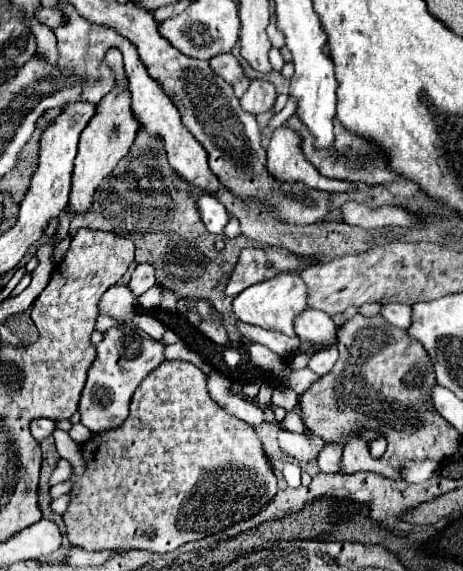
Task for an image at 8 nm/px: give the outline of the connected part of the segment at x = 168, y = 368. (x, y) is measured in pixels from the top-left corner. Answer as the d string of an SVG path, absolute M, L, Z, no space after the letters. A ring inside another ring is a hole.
M164 361L158 369L154 369L144 381L142 385L136 389L132 403L130 403L130 415L124 421L122 427L104 431L104 433L96 433L92 439L88 439L82 445L82 457L86 461L84 473L76 479L76 483L70 489L70 505L66 509L64 517L64 527L66 527L66 537L70 541L70 545L80 547L84 551L132 551L132 549L140 549L140 551L148 551L148 553L168 553L168 551L176 551L178 547L182 547L184 543L190 541L198 541L204 539L206 535L214 535L218 531L224 531L240 521L246 521L250 517L254 517L260 509L264 509L278 493L276 487L276 475L266 459L264 453L264 445L260 441L260 437L256 435L254 427L250 427L246 421L226 413L208 393L206 387L206 375L194 367L188 361Z

